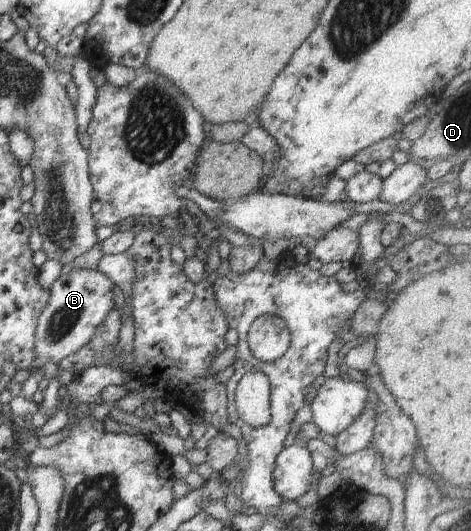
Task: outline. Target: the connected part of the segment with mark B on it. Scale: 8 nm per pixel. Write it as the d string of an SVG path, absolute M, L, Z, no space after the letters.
M97 269L72 270L61 275L48 290L50 292L47 306L43 309L35 331L34 360L29 368L33 371L22 384L20 396L33 400L39 383L43 378L41 366L45 363L59 363L66 356L82 349L93 338L99 326L113 309L113 287L115 285L107 276Z

